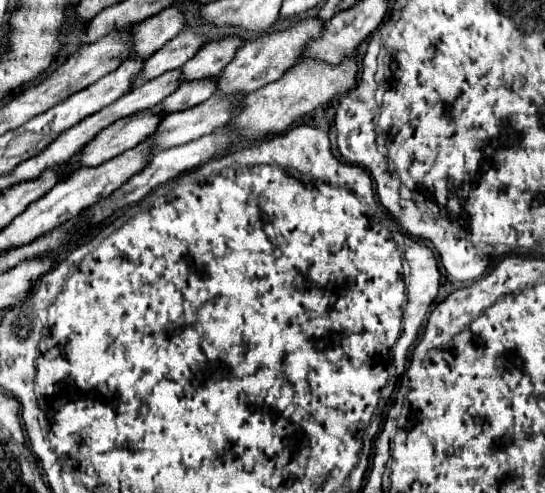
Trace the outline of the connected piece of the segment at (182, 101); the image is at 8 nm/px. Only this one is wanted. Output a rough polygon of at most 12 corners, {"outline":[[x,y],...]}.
{"outline":[[216,77],[184,81],[160,103],[164,115],[216,93]]}

